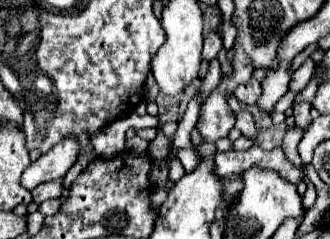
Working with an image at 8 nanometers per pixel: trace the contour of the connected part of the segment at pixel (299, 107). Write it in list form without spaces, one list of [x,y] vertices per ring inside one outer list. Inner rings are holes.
[[[305,101],[293,103],[293,119],[295,119],[297,127],[301,127],[301,129],[309,127],[309,123],[311,123],[309,109],[311,109],[311,103],[305,103]]]

